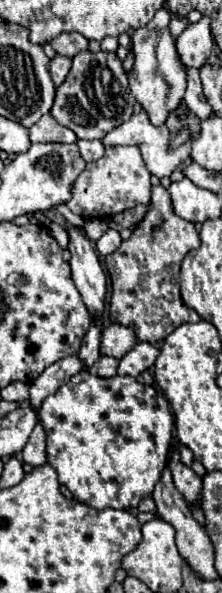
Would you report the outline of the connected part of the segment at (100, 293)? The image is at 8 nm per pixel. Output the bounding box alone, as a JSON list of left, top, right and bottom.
[70,228,106,320]

